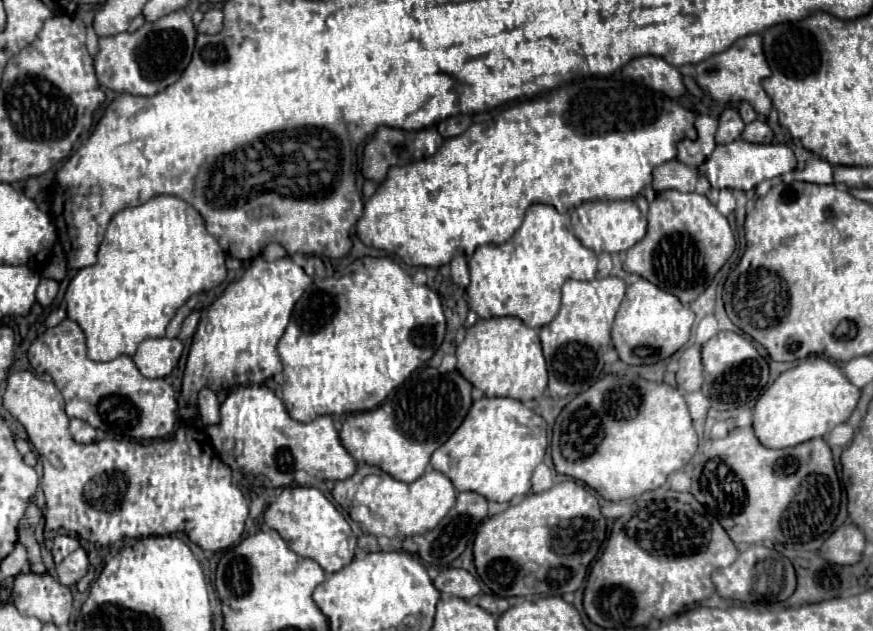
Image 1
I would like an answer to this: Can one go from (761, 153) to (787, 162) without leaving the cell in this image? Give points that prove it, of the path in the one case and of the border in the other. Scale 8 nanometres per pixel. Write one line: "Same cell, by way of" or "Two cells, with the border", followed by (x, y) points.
Same cell, by way of (776, 154)

